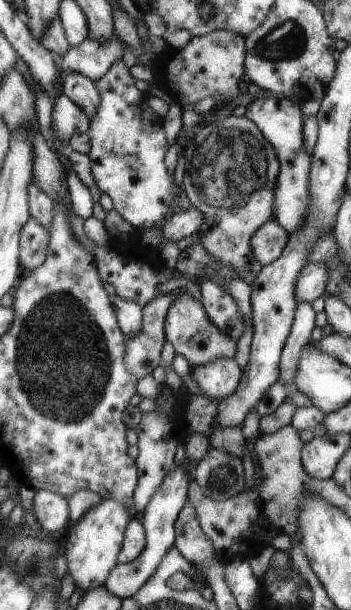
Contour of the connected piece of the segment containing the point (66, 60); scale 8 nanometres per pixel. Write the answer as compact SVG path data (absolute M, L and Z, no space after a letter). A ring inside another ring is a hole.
M112 34L104 42L96 42L86 37L80 44L70 47L59 58L59 67L65 77L68 72L78 72L96 82L114 60L121 58L124 52L123 40Z

